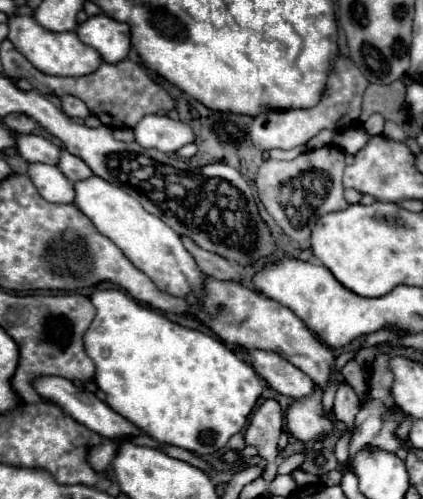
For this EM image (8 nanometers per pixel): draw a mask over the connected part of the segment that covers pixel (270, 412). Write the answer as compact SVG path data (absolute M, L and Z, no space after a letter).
M265 399L251 417L251 423L245 431L245 443L255 445L259 455L267 461L263 471L265 481L273 481L277 477L277 441L283 431L283 409L275 399Z

